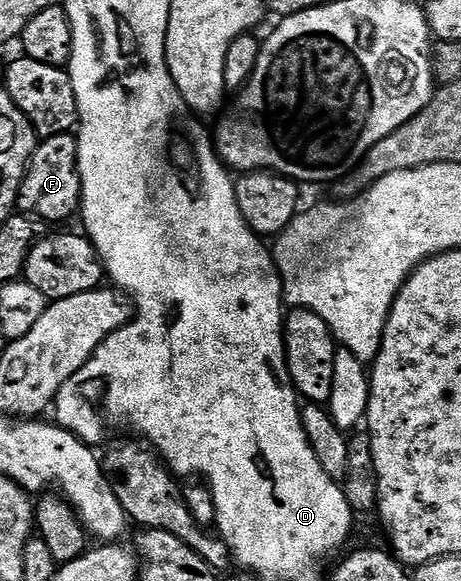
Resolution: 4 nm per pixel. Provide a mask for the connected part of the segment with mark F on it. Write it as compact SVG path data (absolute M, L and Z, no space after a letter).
M71 132L49 134L36 145L19 185L18 213L44 218L47 222L63 222L66 218L76 217L79 209L79 165L75 140L76 135Z

